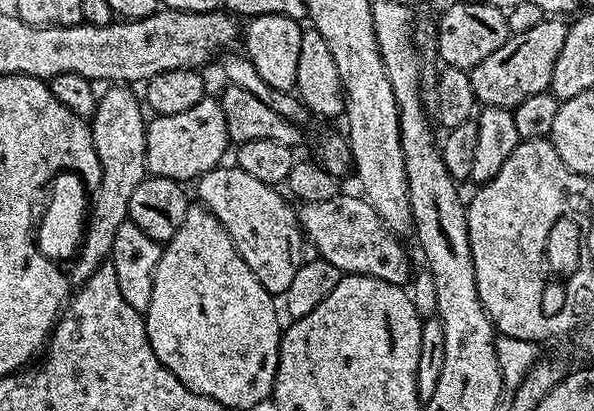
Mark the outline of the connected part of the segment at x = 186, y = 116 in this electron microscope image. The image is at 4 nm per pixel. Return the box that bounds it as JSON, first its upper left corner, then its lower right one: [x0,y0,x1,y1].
[146,97,230,184]

